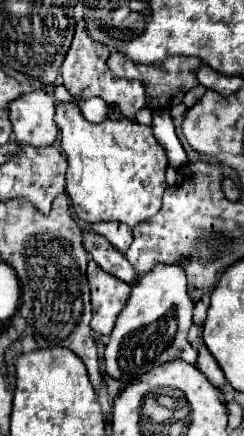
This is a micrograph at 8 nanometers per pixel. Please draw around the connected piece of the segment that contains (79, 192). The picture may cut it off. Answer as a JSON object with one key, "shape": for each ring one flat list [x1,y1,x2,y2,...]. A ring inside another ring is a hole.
{"shape":[[72,98,70,102,60,102,56,106,54,122,62,134,62,150,68,156,68,172,66,172,66,192,72,200,76,216,89,223,119,222,134,228,142,220,156,216,162,204,162,194,166,190,166,168,168,160,162,146,154,140,152,128,142,126,136,120,104,120,100,124,88,122,80,110,80,98]]}

